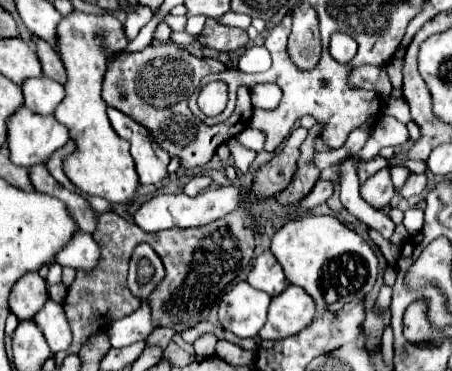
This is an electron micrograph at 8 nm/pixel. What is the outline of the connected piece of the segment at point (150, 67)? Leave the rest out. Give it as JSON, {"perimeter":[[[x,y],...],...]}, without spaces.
{"perimeter":[[[173,42],[157,44],[155,48],[149,46],[141,52],[121,52],[119,56],[111,54],[107,56],[107,72],[103,76],[103,100],[107,102],[107,106],[121,110],[141,126],[147,126],[155,142],[163,146],[163,150],[167,150],[171,158],[179,158],[183,168],[199,168],[215,156],[215,150],[223,142],[243,132],[249,126],[253,114],[247,86],[241,86],[235,112],[227,122],[207,126],[191,114],[187,102],[191,98],[191,92],[195,92],[199,80],[209,72],[221,72],[223,68],[225,64],[221,64],[219,60],[197,58]]]}

